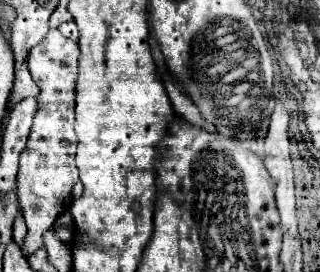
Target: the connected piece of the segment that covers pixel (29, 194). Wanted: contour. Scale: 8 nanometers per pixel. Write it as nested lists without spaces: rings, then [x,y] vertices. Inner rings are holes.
[[[50,29],[44,41],[40,41],[40,45],[36,45],[28,55],[28,67],[40,87],[40,93],[36,97],[38,111],[34,115],[28,145],[20,155],[18,171],[18,201],[28,225],[28,235],[22,247],[26,253],[34,253],[44,245],[42,235],[54,225],[58,215],[66,211],[66,197],[72,197],[72,187],[80,181],[74,165],[78,145],[74,133],[74,85],[78,77],[78,55],[78,43],[68,41],[58,29]]]

